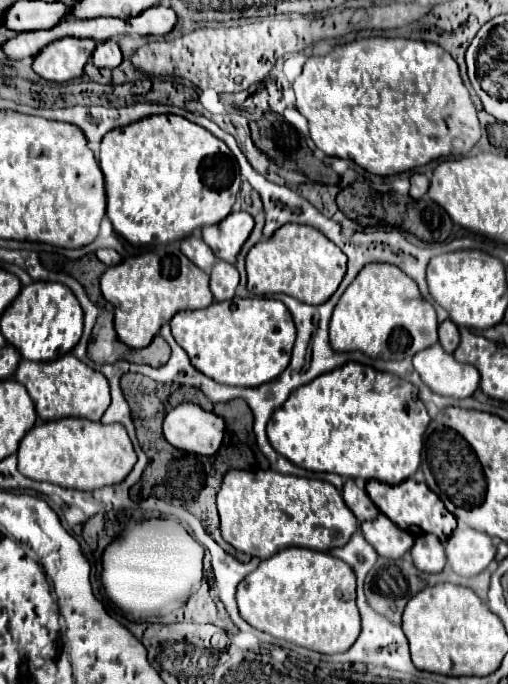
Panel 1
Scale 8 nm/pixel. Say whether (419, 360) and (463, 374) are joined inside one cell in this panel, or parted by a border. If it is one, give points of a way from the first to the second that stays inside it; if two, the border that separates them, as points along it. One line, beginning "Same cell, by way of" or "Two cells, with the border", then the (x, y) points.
Same cell, by way of (453, 377)

